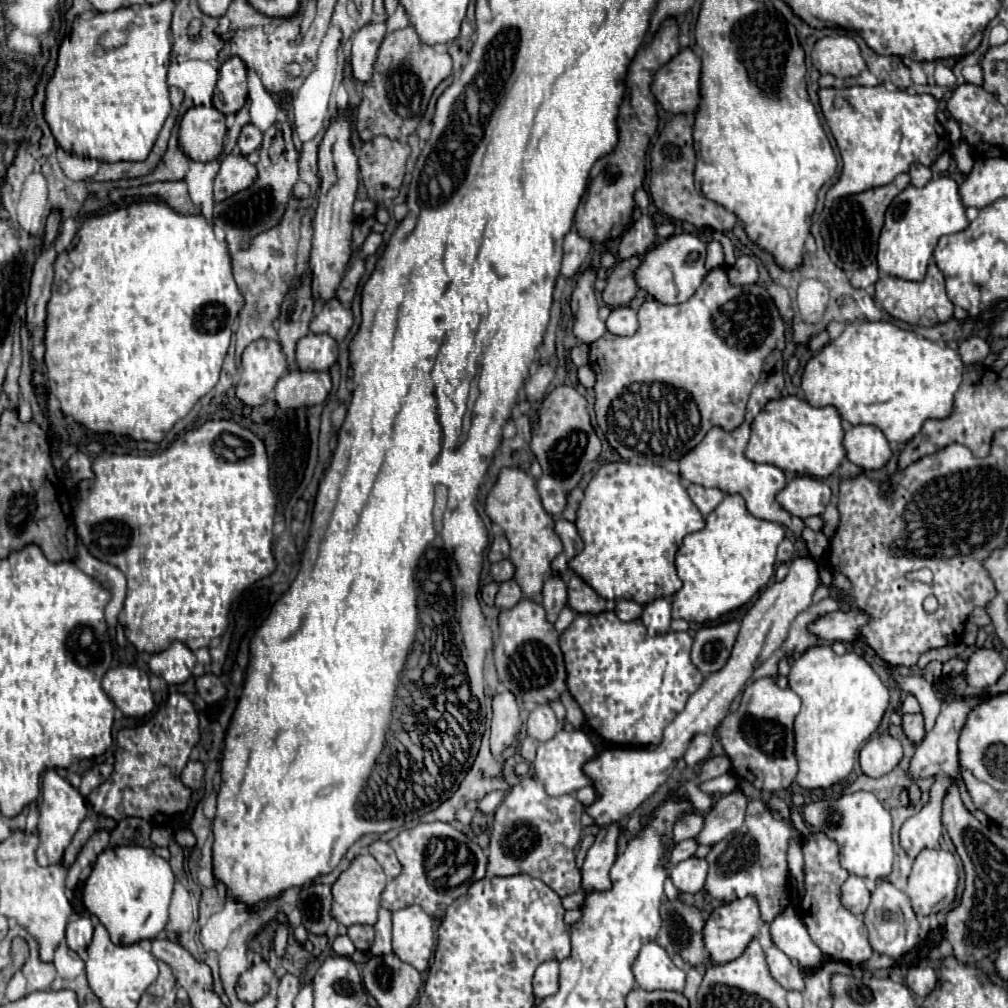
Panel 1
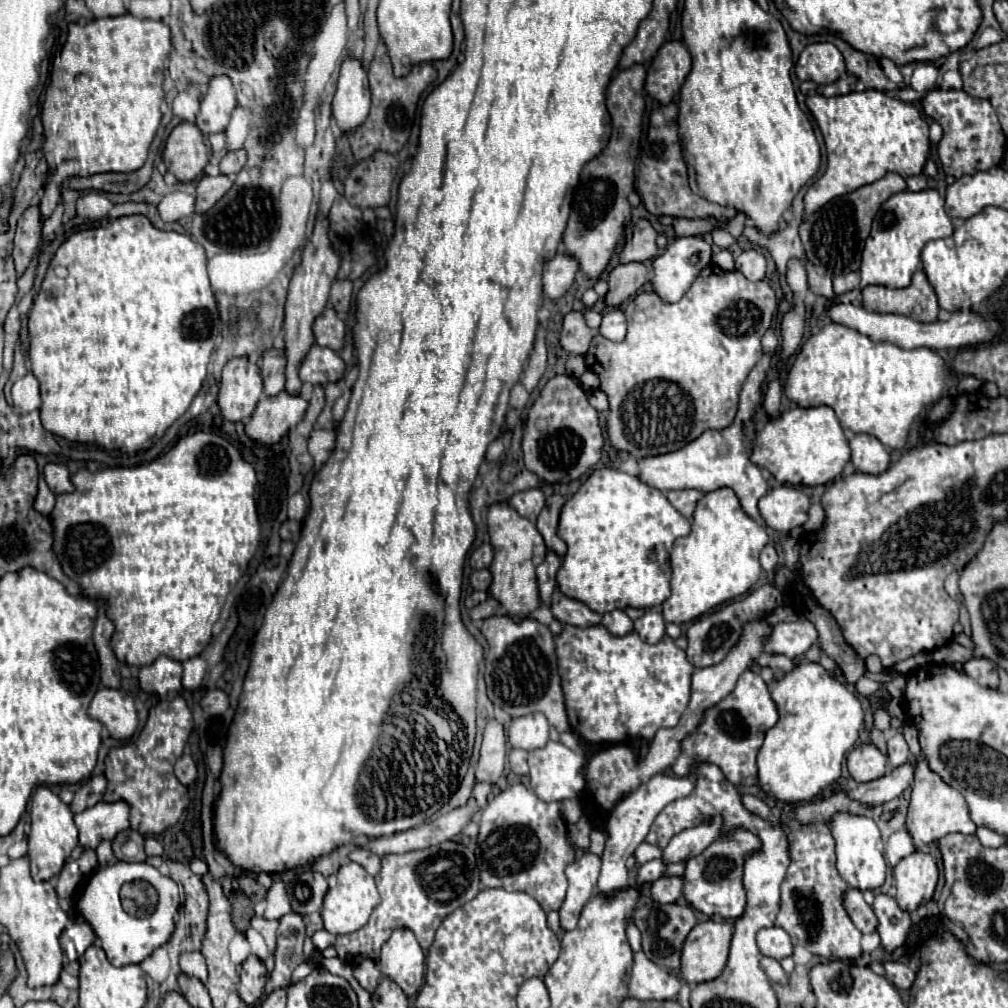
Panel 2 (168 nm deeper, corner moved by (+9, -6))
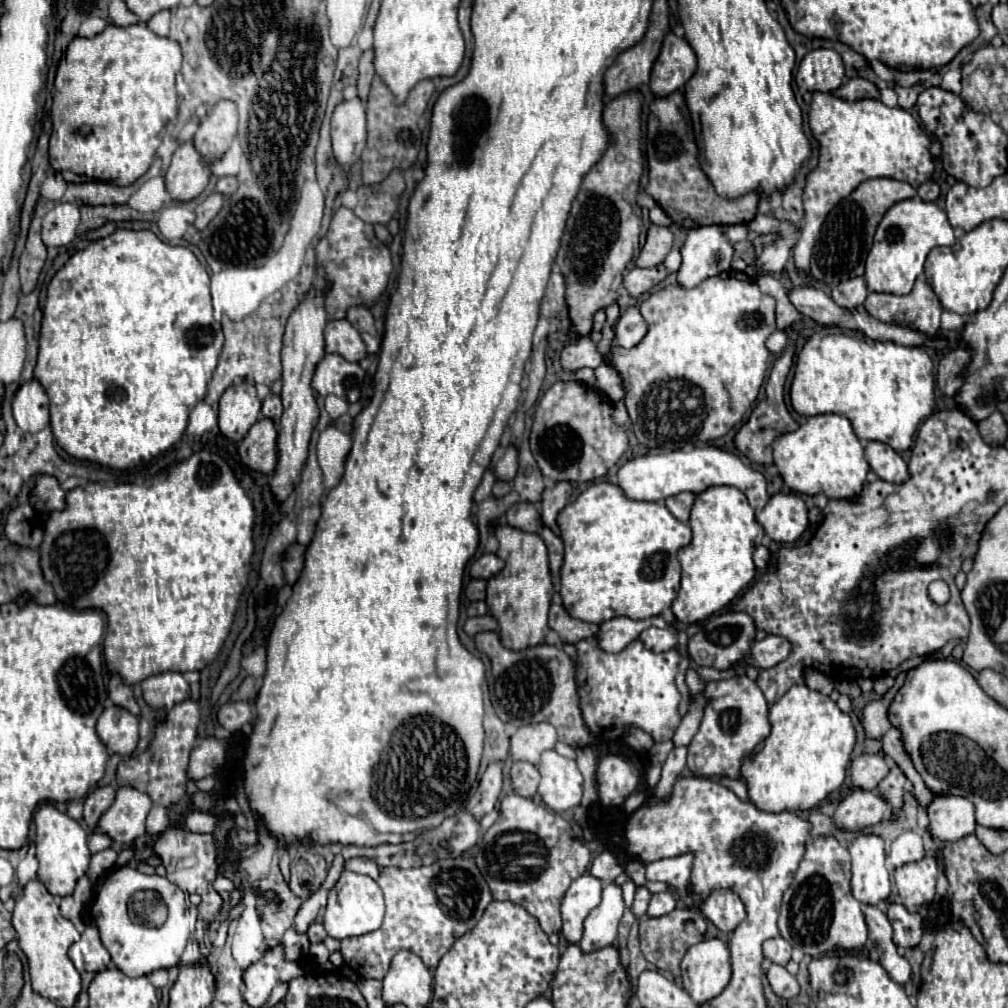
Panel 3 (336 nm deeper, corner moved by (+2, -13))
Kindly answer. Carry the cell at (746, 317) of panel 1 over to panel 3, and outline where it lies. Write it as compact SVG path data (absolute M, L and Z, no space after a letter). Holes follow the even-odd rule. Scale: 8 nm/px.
M738 270L706 278L694 288L668 284L662 290L652 292L648 300L644 298L640 312L648 322L648 334L630 350L612 346L612 352L606 358L606 362L624 378L624 404L634 424L632 432L638 442L650 450L672 452L674 438L676 448L680 448L688 442L704 444L732 430L752 406L764 382L770 362L766 338L776 330L774 308L774 298L760 292L756 280Z

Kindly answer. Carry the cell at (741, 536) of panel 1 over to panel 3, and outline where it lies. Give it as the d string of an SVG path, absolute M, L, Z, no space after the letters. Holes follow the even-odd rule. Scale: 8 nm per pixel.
M710 486L702 494L696 494L694 506L690 510L690 528L692 542L678 550L678 560L682 566L682 584L678 598L672 602L672 612L676 614L676 620L682 624L702 622L708 616L724 610L754 580L756 566L752 554L764 538L764 528L756 522L748 498L738 488L732 486Z

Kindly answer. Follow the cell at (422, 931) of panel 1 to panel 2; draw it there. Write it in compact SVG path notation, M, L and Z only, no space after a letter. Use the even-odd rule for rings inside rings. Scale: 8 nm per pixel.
M399 927L391 933L379 957L381 973L391 977L409 997L417 995L425 975L425 953L411 929Z

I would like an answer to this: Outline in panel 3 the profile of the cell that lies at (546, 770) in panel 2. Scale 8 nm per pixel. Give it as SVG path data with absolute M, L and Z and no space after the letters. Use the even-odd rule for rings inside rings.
M546 750L538 762L538 772L542 776L538 794L550 810L562 814L580 804L582 774L574 760L568 760L554 750Z

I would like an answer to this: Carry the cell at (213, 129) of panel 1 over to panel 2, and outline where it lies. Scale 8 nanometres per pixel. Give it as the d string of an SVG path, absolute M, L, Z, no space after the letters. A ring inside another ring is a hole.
M181 121L167 137L163 161L179 181L197 179L203 173L203 167L209 163L209 157L209 137L203 135L195 123Z

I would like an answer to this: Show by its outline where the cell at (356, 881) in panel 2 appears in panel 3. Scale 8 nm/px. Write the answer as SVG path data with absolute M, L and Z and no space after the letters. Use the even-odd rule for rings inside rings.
M342 870L338 882L328 894L328 904L324 910L324 928L332 938L348 938L374 932L382 926L384 920L384 896L376 880L370 876L362 876L350 870Z

